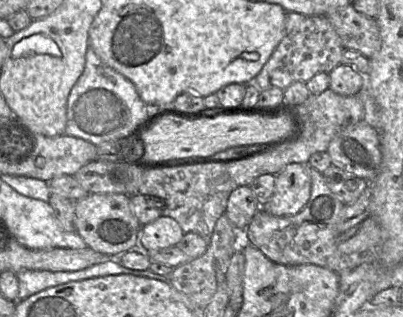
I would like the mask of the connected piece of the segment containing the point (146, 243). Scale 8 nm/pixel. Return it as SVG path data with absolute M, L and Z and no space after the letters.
M160 216L141 227L139 245L145 251L163 249L177 245L183 235L184 232L175 219Z

